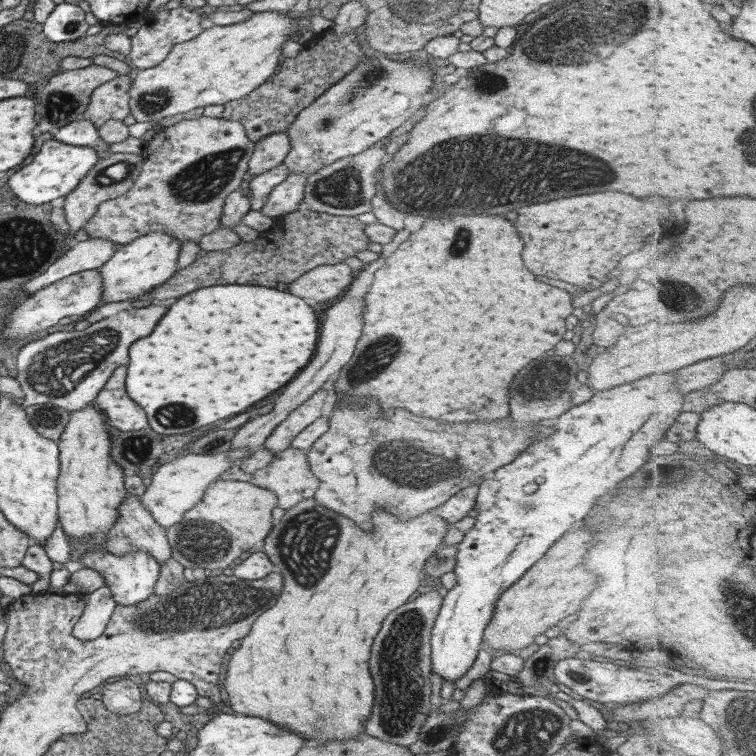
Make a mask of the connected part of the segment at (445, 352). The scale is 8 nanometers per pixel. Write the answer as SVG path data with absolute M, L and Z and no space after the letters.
M449 216L449 218L435 218L435 220L427 220L423 226L412 232L405 241L401 242L396 247L397 250L393 250L391 254L383 260L381 268L375 270L373 284L371 284L369 292L367 292L365 298L363 298L363 300L365 300L365 308L363 308L363 330L361 330L361 336L359 336L359 340L357 340L355 352L353 352L351 360L347 362L347 368L341 368L339 374L333 377L333 390L335 396L337 396L338 393L347 394L347 396L351 396L351 398L358 403L369 400L369 398L375 398L375 400L379 402L379 406L381 406L382 413L383 410L405 408L405 410L411 410L413 414L423 414L423 416L439 418L439 420L447 420L447 422L491 422L495 419L507 419L509 415L509 394L507 394L507 386L509 386L509 382L513 380L513 376L515 376L515 374L517 374L517 372L519 372L527 362L539 358L541 354L546 354L547 350L552 350L555 347L555 344L557 344L559 340L562 340L563 332L565 332L564 320L573 310L571 307L573 296L571 294L563 289L537 282L537 280L533 278L533 274L531 274L527 268L523 268L523 262L521 262L521 252L523 252L523 250L521 250L521 246L523 246L522 240L519 240L519 236L517 236L517 232L513 230L513 226L511 226L507 220L499 218L499 216Z

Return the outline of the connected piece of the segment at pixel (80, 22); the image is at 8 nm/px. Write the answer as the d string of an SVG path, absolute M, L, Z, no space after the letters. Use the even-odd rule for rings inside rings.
M62 1L42 22L41 32L47 41L54 44L81 38L87 28L83 10L77 5Z

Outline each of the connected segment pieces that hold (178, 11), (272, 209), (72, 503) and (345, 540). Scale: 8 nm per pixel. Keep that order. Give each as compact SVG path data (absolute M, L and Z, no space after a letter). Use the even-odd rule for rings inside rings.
M184 7L175 8L174 10L161 11L155 16L149 16L147 22L141 25L132 38L130 38L130 51L127 56L128 63L134 70L153 68L169 54L169 50L185 40L195 38L203 28L199 25L199 16L197 12Z
M287 174L287 176L271 189L267 195L261 212L266 218L280 218L287 213L296 211L302 207L302 196L304 195L304 184L307 174Z
M89 402L85 408L68 414L68 422L57 441L59 475L56 485L58 521L65 536L69 538L89 538L87 546L102 546L107 540L107 530L119 518L117 508L128 496L123 484L122 469L111 461L110 442L105 428L107 418Z
M313 498L303 500L291 508L287 508L279 520L273 522L269 534L263 539L263 552L271 562L274 569L285 578L283 582L283 594L287 592L287 596L279 596L275 600L275 604L270 606L269 612L263 611L258 613L257 618L253 620L247 636L240 639L241 644L230 656L227 661L226 675L223 678L223 688L227 694L229 706L235 714L241 716L255 716L261 720L267 720L271 724L277 724L283 730L295 732L299 734L303 740L307 740L306 745L323 746L327 740L349 740L359 733L363 733L363 722L369 718L369 712L374 702L373 682L371 682L371 674L369 674L369 654L371 654L371 642L377 634L377 630L381 628L383 618L395 610L398 606L405 604L407 598L419 590L419 575L422 573L427 558L434 554L445 536L448 528L447 522L443 518L439 518L432 511L419 514L413 520L407 522L399 522L397 518L393 518L387 512L375 512L373 514L373 532L371 536L365 532L359 532L357 526L353 522L347 522L347 518L339 518L333 510L318 506Z

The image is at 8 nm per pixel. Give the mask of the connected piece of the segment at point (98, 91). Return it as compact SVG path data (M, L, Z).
M132 74L117 75L112 80L92 90L89 103L80 118L89 120L98 128L109 119L122 121L130 113L128 88L132 85Z

